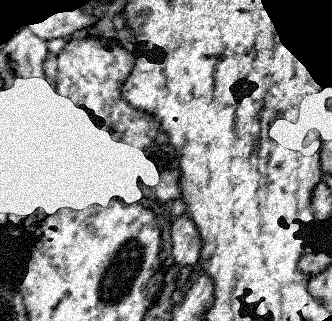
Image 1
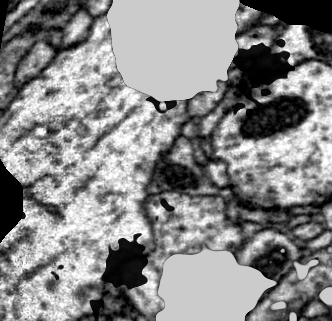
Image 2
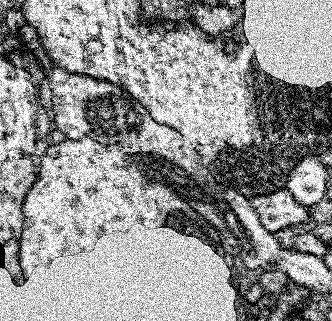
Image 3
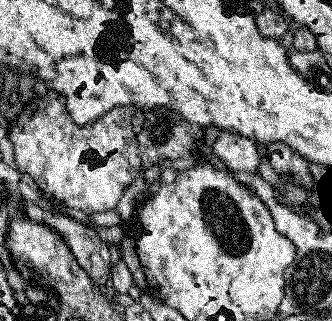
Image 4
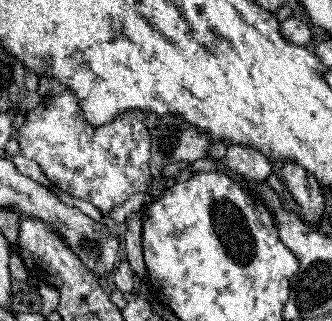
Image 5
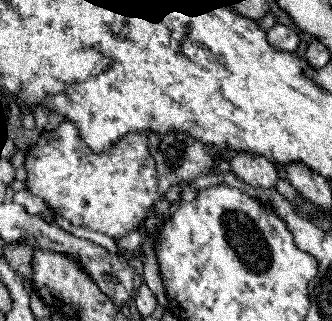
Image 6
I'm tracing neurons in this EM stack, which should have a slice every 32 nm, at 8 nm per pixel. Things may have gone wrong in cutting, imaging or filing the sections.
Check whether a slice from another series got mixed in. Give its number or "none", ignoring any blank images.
3

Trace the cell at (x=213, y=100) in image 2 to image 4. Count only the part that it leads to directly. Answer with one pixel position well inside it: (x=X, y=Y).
(x=238, y=153)

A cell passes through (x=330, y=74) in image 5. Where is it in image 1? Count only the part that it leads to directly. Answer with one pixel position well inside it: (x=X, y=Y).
(x=312, y=263)

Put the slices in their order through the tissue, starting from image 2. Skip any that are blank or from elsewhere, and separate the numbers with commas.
2, 1, 5, 6, 4

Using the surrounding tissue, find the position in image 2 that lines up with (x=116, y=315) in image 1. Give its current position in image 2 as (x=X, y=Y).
(x=303, y=90)

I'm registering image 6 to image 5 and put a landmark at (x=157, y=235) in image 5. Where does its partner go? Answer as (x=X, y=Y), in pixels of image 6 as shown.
(x=173, y=257)

